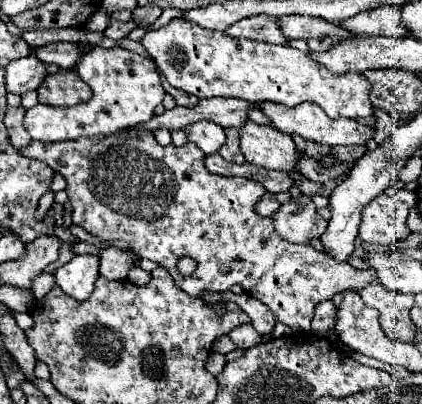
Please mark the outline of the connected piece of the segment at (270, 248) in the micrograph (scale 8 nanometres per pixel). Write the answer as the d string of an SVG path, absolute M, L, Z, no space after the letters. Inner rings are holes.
M122 131L110 137L80 137L58 145L42 145L32 141L20 151L64 175L74 225L84 227L102 241L126 241L138 257L162 265L172 275L174 283L190 297L202 299L206 291L226 293L232 285L242 285L246 293L266 303L280 323L288 325L292 331L310 333L314 307L320 301L332 299L344 289L364 289L378 283L374 269L354 269L350 263L316 251L312 245L290 245L288 241L282 241L274 229L274 217L262 217L254 209L266 189L258 181L246 177L224 177L210 173L204 165L206 155L194 143L186 143L182 147L162 147L156 143L152 133L134 135L134 131ZM182 255L188 255L198 263L190 277L182 277L176 271L176 261Z

